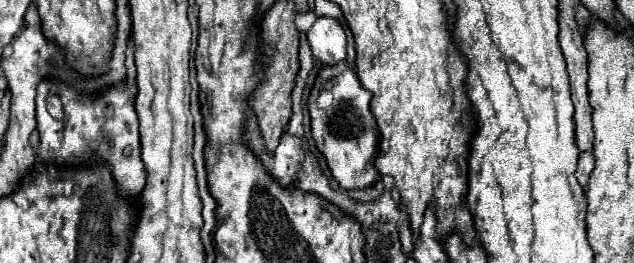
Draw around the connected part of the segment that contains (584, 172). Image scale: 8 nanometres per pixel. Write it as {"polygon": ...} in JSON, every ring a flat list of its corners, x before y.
{"polygon":[[589,151,589,153,581,153,579,155,579,165,577,165,577,181,585,187,587,185,587,179,589,179,589,175,591,175,591,171,593,171,593,165,595,165,595,159,593,159,593,153]]}

